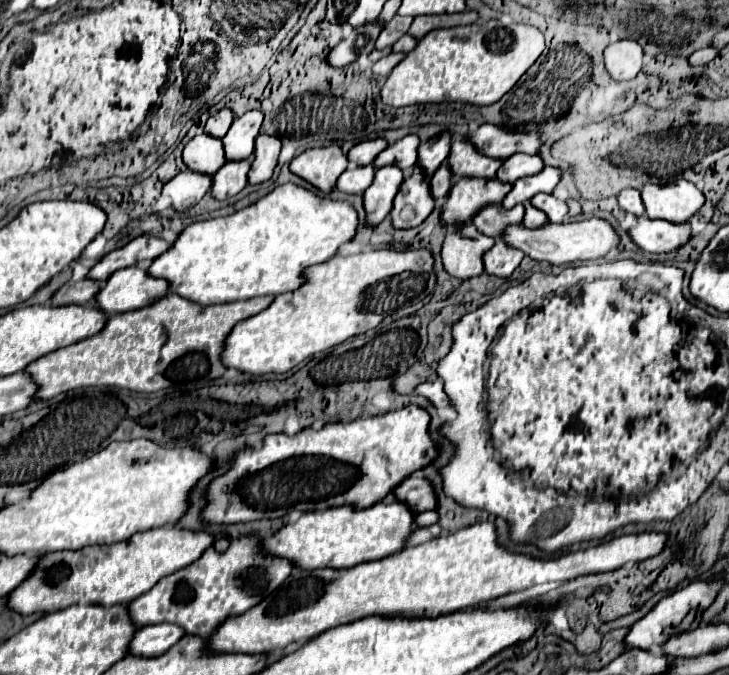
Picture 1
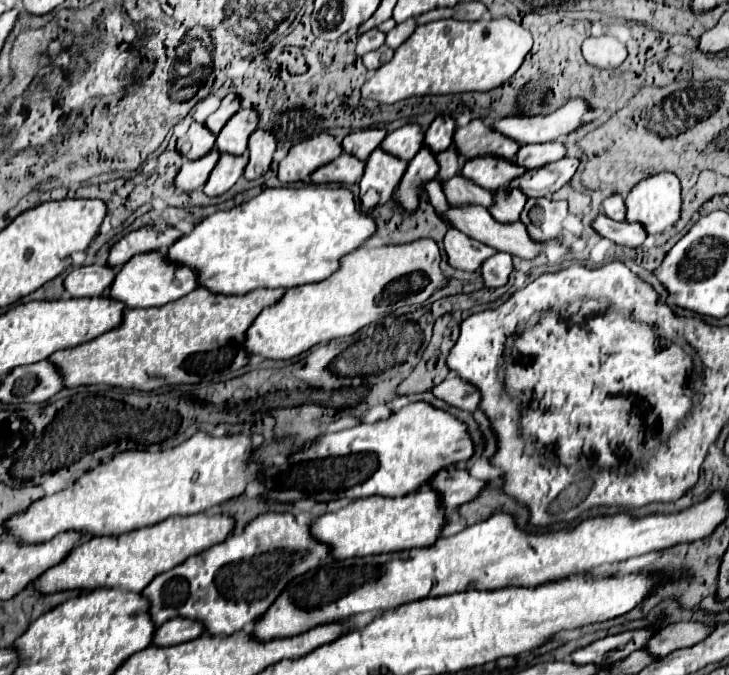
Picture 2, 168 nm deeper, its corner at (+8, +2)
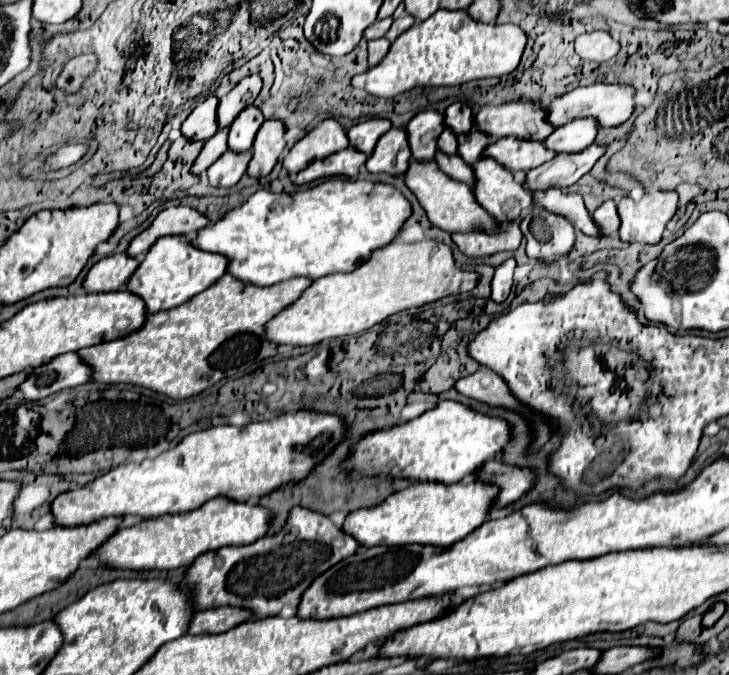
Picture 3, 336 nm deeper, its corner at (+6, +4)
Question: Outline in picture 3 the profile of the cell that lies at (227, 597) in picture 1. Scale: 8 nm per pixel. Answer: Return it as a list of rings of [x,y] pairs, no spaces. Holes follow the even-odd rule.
[[[294,506],[284,528],[278,534],[266,534],[248,546],[224,546],[200,554],[182,574],[180,584],[192,586],[196,596],[194,610],[210,608],[248,608],[254,618],[278,616],[284,606],[298,606],[302,592],[310,582],[336,562],[352,556],[358,542],[344,534],[326,514]]]

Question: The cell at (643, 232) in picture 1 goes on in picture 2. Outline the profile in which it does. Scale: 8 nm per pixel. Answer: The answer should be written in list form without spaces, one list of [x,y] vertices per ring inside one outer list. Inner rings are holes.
[[[598,214],[592,220],[592,228],[596,230],[596,234],[612,240],[614,244],[622,244],[622,246],[640,246],[646,238],[646,232],[642,230],[642,226],[638,224],[630,224],[630,222],[614,222],[610,218],[606,218],[604,214]]]

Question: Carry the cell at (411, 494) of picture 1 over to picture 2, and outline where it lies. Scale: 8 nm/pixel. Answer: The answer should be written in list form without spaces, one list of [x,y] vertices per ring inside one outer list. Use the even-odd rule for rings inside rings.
[[[450,466],[446,470],[440,470],[432,480],[430,486],[440,492],[442,502],[446,508],[460,508],[466,502],[472,502],[482,488],[486,486],[484,480],[472,478],[466,468],[460,466]]]

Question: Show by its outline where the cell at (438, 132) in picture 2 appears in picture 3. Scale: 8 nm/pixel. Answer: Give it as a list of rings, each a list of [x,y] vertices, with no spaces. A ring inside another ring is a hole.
[[[450,104],[444,112],[444,126],[452,128],[452,132],[456,134],[464,134],[472,128],[472,108],[466,104]]]

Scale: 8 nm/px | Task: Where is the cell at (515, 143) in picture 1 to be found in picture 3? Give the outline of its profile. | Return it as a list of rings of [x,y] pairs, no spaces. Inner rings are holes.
[[[590,84],[590,86],[582,86],[576,90],[566,92],[564,96],[552,100],[546,108],[548,108],[548,124],[554,124],[554,128],[560,128],[572,120],[580,120],[580,118],[588,118],[592,116],[600,126],[604,128],[612,128],[618,126],[622,122],[626,122],[634,110],[634,90],[630,86],[620,86],[620,84]]]

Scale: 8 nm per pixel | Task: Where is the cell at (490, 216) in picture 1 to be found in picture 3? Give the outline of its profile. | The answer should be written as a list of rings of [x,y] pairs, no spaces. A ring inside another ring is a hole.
[[[436,152],[436,162],[438,162],[440,170],[442,170],[446,176],[450,176],[452,180],[464,182],[464,184],[468,184],[470,188],[472,188],[472,184],[476,184],[476,176],[474,176],[474,172],[472,172],[472,166],[464,164],[458,154],[446,156],[446,154],[442,154],[442,152]]]

